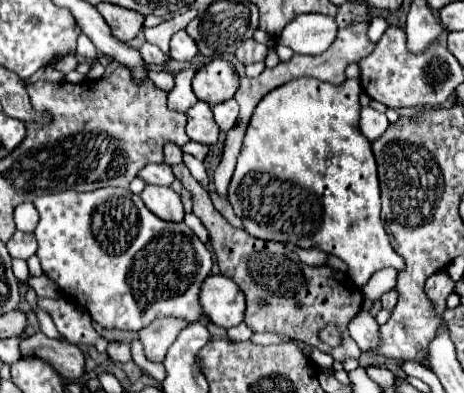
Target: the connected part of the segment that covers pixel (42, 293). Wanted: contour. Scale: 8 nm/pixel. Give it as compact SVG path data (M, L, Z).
M31 277L29 281L27 281L33 289L35 289L35 293L39 295L39 297L47 297L47 299L57 299L57 297L61 297L61 291L59 291L59 287L55 287L55 283L51 283L47 277Z

